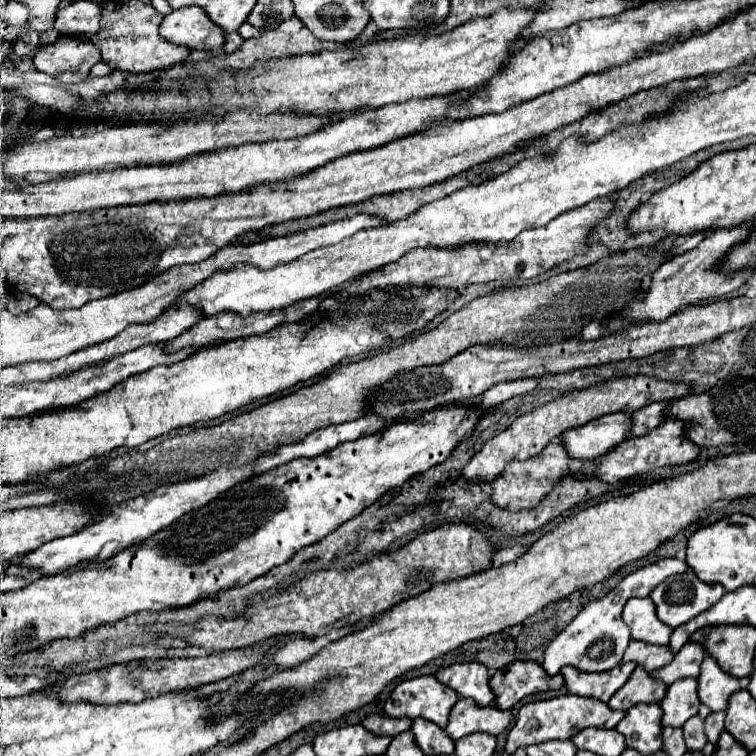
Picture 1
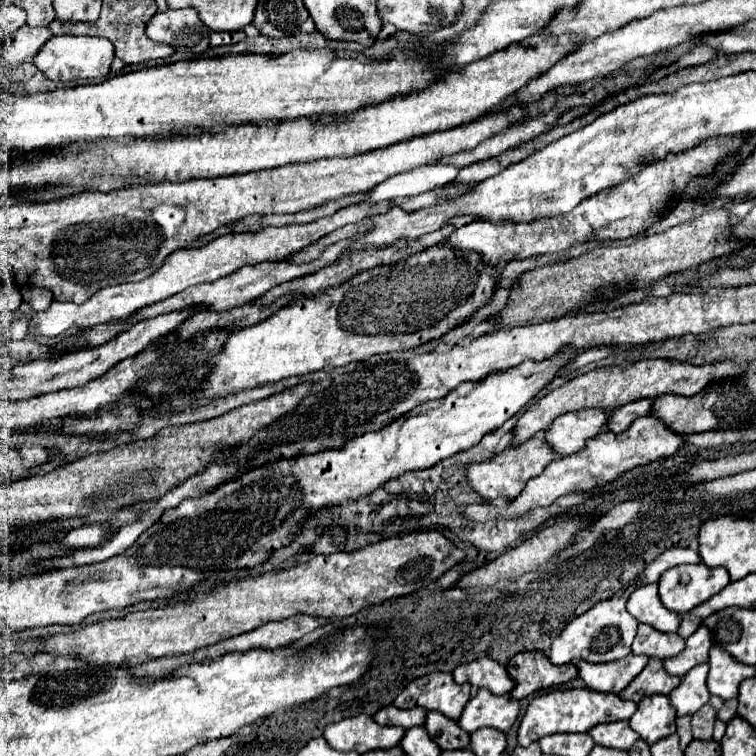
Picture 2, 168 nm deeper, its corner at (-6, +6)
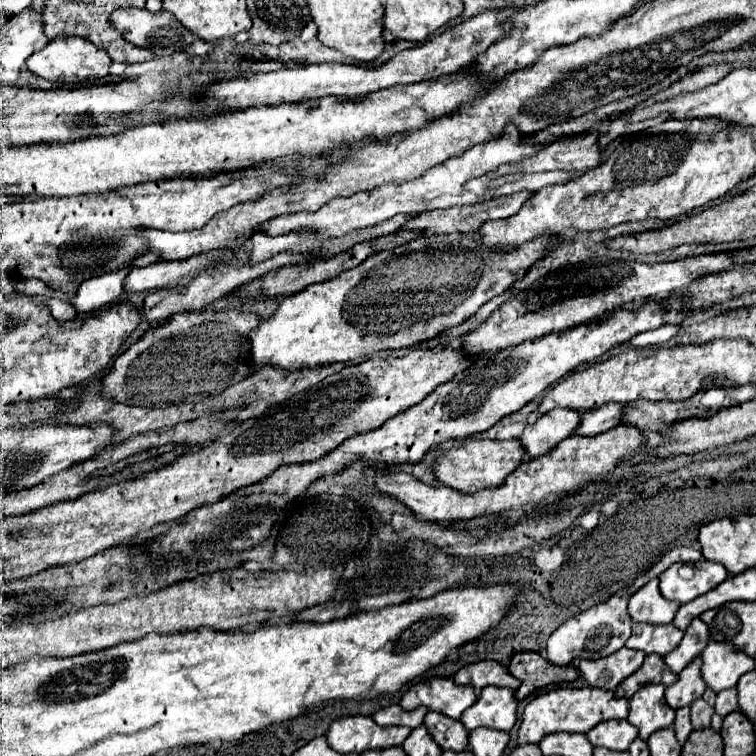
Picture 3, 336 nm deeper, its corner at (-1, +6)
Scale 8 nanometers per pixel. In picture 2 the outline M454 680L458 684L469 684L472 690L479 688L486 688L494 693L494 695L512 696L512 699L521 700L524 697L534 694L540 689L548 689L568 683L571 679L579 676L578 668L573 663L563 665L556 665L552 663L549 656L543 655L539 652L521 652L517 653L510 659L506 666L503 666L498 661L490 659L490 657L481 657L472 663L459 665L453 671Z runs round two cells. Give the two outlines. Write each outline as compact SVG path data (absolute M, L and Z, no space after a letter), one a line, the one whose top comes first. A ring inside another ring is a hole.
M539 652L517 653L505 667L515 682L509 695L516 700L524 699L540 689L568 683L579 676L578 668L573 663L556 665L549 656Z
M481 657L472 663L459 665L453 671L458 684L469 684L472 690L486 688L494 695L506 695L514 689L515 682L505 666L490 657Z

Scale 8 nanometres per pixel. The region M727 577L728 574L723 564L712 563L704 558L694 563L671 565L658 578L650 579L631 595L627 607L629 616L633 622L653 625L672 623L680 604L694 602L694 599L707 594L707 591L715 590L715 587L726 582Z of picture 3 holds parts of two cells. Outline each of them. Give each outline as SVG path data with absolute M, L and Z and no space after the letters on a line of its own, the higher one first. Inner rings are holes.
M701 558L694 563L674 564L658 577L659 591L671 602L685 604L715 590L728 577L723 564Z
M654 578L631 595L627 610L633 622L657 625L672 623L679 606L679 603L663 598L659 591L658 578Z

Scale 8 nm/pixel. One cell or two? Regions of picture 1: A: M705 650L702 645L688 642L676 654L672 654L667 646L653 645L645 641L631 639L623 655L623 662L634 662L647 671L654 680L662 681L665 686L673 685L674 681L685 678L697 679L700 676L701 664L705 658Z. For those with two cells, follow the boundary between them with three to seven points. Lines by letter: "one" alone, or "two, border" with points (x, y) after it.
A: two, border (674, 654), (669, 662), (649, 673)

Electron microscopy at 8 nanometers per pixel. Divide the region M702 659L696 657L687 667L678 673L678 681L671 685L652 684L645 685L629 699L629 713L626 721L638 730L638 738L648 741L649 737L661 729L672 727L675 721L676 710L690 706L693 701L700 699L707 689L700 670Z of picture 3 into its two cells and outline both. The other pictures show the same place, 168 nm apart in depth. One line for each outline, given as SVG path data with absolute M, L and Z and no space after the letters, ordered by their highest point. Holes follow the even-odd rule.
M696 657L687 667L678 673L678 681L666 686L665 701L672 709L690 706L693 701L700 699L707 689L700 670L702 659Z
M645 685L629 699L629 713L626 721L638 730L638 738L648 741L661 729L672 727L676 709L665 701L666 685Z

